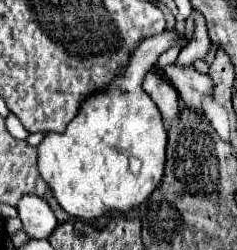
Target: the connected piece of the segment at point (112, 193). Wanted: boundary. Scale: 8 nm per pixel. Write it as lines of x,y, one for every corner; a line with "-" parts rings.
174,28
164,30
158,36
150,36
140,46
136,52
132,52
130,64
124,72
122,78
116,78
110,84
108,92
94,94
86,98
82,104
78,116
66,126
64,132
48,132
44,142
38,144
38,170
44,178
44,182
52,188
58,204
74,218
80,220
96,220
102,218
104,214
116,212
116,214
128,214
130,210
138,208
144,200
150,198
152,190
160,186
160,178
164,176
164,162
166,162
166,146
168,146
168,134
166,128
162,126
162,116
158,106
148,98
148,94
142,88
144,74
150,70
158,56
172,48
174,44
180,44
182,48
190,40
186,36
180,36

